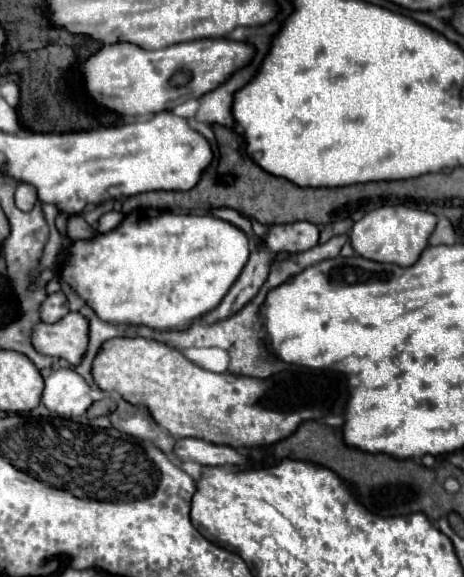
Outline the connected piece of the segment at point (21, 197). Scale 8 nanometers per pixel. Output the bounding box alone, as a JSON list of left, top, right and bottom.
[16,183,36,209]

